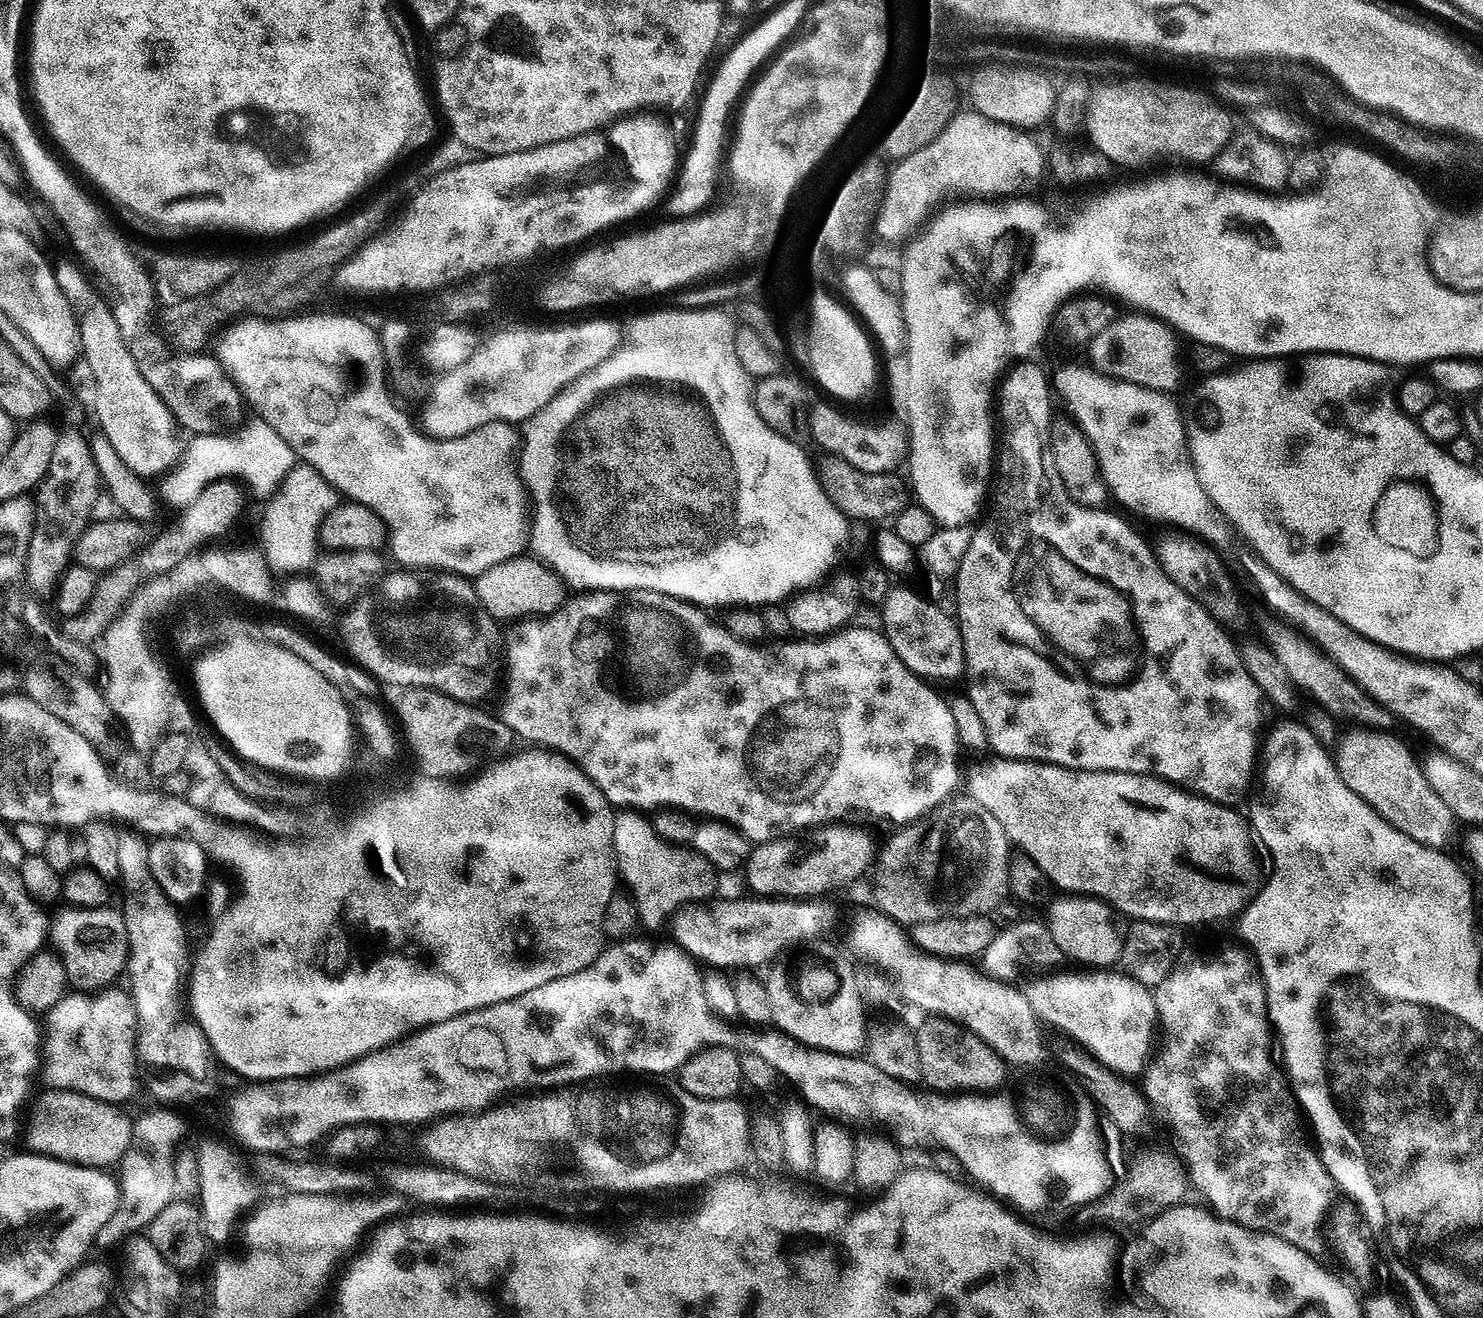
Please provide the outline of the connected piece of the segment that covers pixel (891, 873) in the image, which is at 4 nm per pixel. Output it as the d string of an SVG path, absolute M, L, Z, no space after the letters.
M971 798L956 799L949 799L931 814L896 830L875 857L876 889L872 892L875 907L899 924L911 926L938 918L961 920L967 916L988 916L1004 899L1009 899L1010 841L1006 830L1002 830L998 818L986 806Z

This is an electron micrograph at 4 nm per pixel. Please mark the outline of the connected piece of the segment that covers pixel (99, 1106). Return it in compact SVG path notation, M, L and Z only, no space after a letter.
M48 1088L35 1100L36 1097L27 1109L28 1125L22 1128L29 1153L64 1160L68 1165L83 1164L85 1168L108 1170L111 1164L112 1167L119 1165L126 1150L132 1147L134 1120L123 1112L123 1107L61 1088Z

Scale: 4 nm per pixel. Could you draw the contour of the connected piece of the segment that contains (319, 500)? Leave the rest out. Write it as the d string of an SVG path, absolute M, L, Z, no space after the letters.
M298 464L285 475L274 495L265 503L258 541L264 559L275 575L298 576L315 565L321 522L339 503L339 492L312 467Z

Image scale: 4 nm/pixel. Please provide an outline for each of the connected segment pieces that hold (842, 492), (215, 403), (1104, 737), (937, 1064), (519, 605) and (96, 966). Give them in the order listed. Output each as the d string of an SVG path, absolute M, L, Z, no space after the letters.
M831 454L821 455L819 464L815 465L816 475L820 478L820 485L830 498L832 505L843 512L849 521L852 520L884 520L895 518L902 509L910 503L910 488L907 483L899 480L895 471L867 473L860 470L846 458Z
M172 354L172 364L164 364L164 368L156 368L156 372L152 372L150 386L158 398L162 398L177 425L181 429L189 428L189 433L215 433L221 427L219 424L228 424L240 416L240 390L226 375L215 355Z
M1029 358L1023 362L1017 362L1007 369L1006 375L1002 380L1002 387L998 392L998 416L1004 419L1004 432L1008 435L1008 448L1012 451L1012 456L1016 461L1012 464L1012 481L1005 486L1000 492L1000 497L996 500L996 505L992 508L992 513L988 516L988 521L979 529L973 531L972 541L966 550L966 554L962 558L962 562L958 566L954 577L956 583L956 608L960 611L958 615L958 623L960 633L962 634L962 646L964 647L964 676L968 680L968 689L966 695L970 702L974 704L978 715L982 718L982 723L985 726L985 734L988 739L987 747L991 749L995 755L1005 756L1011 760L1041 760L1044 764L1057 764L1063 768L1077 768L1082 770L1106 770L1107 772L1137 772L1143 776L1159 776L1162 780L1171 780L1177 786L1186 786L1188 791L1196 793L1198 796L1204 796L1207 800L1213 800L1219 804L1227 804L1229 806L1239 805L1239 800L1244 795L1249 795L1248 787L1251 786L1252 780L1254 784L1254 773L1258 768L1258 749L1262 744L1262 728L1260 732L1260 723L1264 720L1264 706L1266 707L1266 699L1257 682L1250 678L1250 674L1246 672L1246 667L1242 664L1240 650L1237 641L1232 641L1227 636L1225 625L1214 619L1203 606L1190 594L1186 594L1186 590L1182 590L1177 586L1171 578L1162 570L1162 566L1156 560L1156 554L1151 543L1148 544L1119 516L1121 513L1107 512L1108 508L1088 507L1079 504L1069 494L1064 482L1062 474L1058 472L1058 462L1056 461L1057 445L1052 444L1052 432L1048 429L1048 423L1052 420L1052 400L1054 401L1054 392L1050 387L1050 376L1044 373L1044 368L1040 364L1035 364L1035 359Z
M925 1020L928 1021L921 1028L917 1027L915 1033L918 1062L922 1062L920 1080L928 1083L929 1089L941 1094L987 1094L1005 1083L1004 1075L1010 1072L1009 1065L982 1038L953 1020Z
M521 554L506 562L498 562L498 566L490 566L490 570L482 570L482 574L474 577L474 583L481 609L498 622L548 616L563 606L566 599L563 577L532 554Z
M113 906L64 907L59 909L61 912L57 916L51 917L50 944L68 971L69 985L89 994L115 985L128 966L128 936L123 911Z

